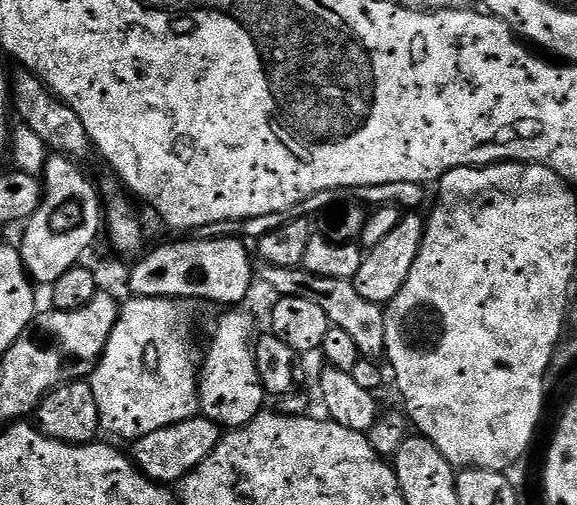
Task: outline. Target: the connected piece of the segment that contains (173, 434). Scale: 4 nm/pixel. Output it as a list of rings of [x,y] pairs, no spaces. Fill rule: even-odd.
[[[197,416],[186,419],[182,423],[160,428],[159,431],[135,439],[132,442],[134,448],[132,461],[144,477],[151,478],[159,484],[171,484],[170,482],[178,484],[210,455],[223,433],[223,427],[213,422],[211,418]]]

